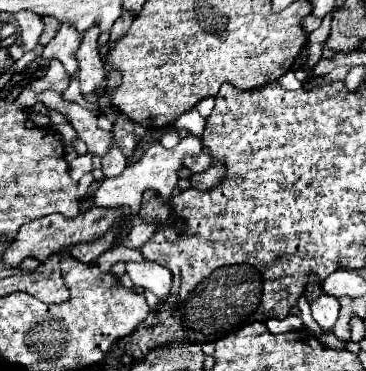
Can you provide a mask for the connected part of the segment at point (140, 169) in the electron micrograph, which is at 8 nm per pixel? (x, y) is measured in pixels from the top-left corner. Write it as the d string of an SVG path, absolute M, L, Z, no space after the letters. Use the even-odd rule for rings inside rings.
M193 134L183 138L181 144L173 150L165 150L159 142L156 142L143 152L143 156L135 164L129 164L123 170L123 174L119 174L117 178L107 178L101 184L97 184L95 190L93 190L93 204L99 206L99 208L119 208L119 206L123 206L123 208L129 208L129 210L139 210L141 194L147 188L155 188L165 200L169 200L173 196L175 186L177 186L177 180L179 180L177 170L183 168L183 164L181 164L183 158L185 156L195 156L201 150L203 150L201 140L195 138Z

